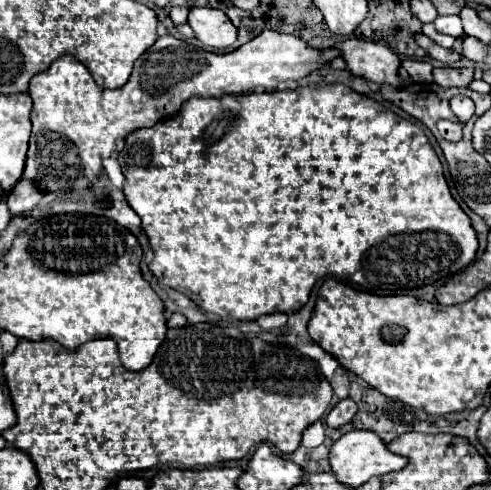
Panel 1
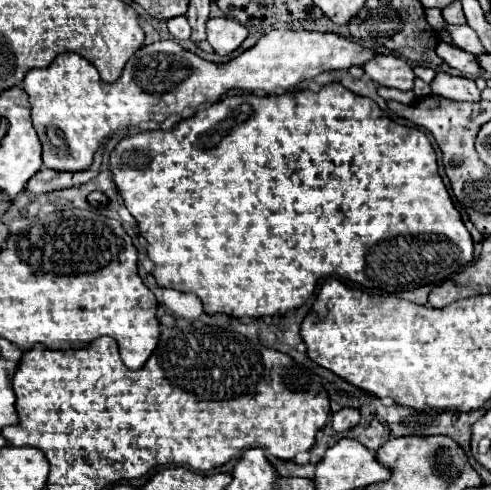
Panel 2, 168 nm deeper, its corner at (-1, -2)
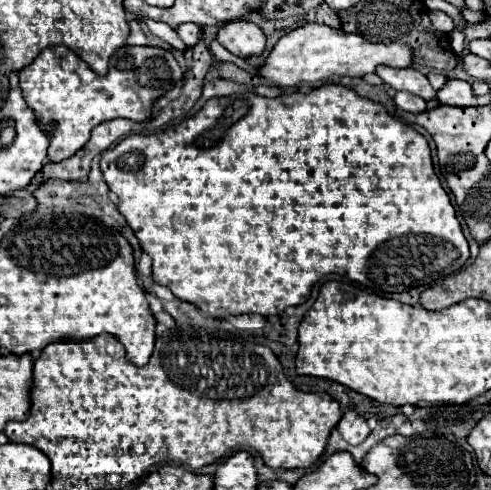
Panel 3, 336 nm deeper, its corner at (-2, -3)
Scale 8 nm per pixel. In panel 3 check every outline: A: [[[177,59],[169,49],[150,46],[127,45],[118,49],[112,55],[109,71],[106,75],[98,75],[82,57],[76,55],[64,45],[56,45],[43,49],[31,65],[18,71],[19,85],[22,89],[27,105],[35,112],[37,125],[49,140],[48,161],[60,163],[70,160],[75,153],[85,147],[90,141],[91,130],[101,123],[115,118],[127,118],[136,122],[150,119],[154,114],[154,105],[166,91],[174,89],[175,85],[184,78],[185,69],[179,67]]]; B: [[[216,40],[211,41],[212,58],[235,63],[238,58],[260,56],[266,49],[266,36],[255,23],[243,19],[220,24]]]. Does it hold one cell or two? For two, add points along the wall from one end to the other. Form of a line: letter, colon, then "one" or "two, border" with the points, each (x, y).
A: one
B: two, border (215, 40), (227, 50), (237, 58)

